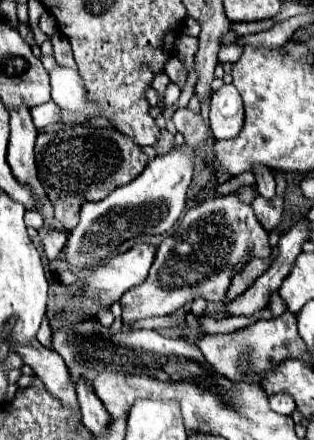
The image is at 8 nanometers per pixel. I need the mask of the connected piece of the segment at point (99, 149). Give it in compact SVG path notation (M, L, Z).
M71 126L57 132L43 132L35 142L37 176L55 208L55 218L71 232L79 224L79 210L85 202L99 202L115 188L133 182L149 158L133 138L121 134L115 128L91 128Z

